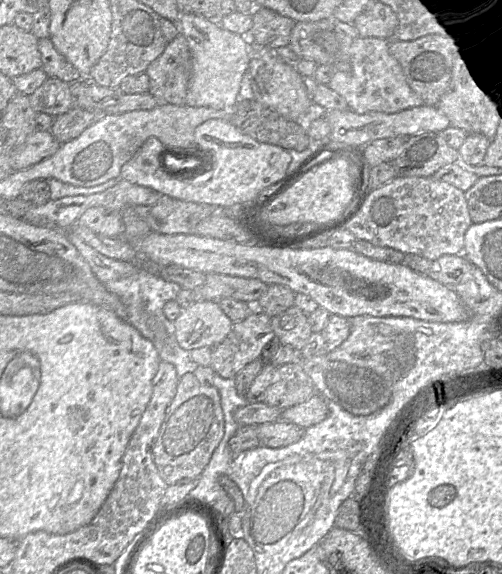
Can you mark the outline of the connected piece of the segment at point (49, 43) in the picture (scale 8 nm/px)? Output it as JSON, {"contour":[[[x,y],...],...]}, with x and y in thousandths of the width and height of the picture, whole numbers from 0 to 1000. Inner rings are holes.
{"contour":[[[102,66],[80,68],[78,89],[84,120],[96,134],[116,136],[129,143],[145,143],[163,136],[159,125],[116,87]]]}

